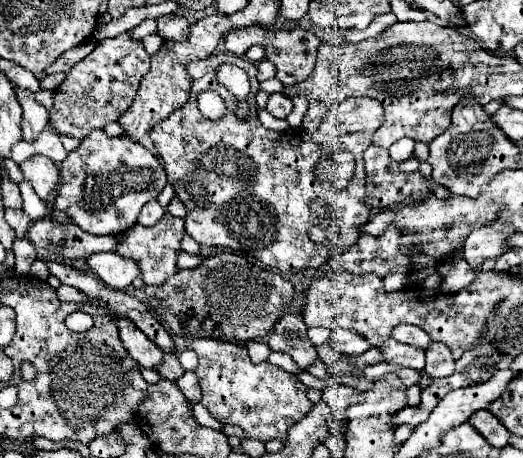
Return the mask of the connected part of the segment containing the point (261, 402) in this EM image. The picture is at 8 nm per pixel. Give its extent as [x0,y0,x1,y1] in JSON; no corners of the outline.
[192,339,314,441]

